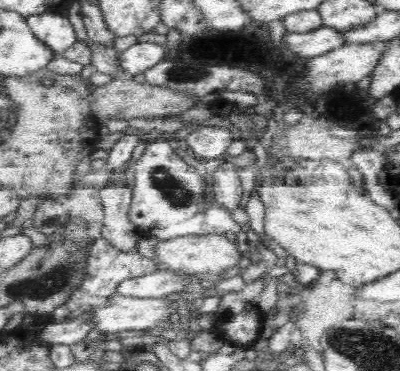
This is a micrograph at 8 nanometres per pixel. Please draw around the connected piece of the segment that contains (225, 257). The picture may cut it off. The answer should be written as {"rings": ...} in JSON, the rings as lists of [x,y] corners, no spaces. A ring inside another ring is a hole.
{"rings":[[[225,235],[207,236],[179,236],[167,239],[160,239],[155,245],[154,260],[162,267],[169,269],[180,269],[189,273],[203,274],[208,272],[220,273],[228,268],[235,272],[241,252],[231,243]]]}

